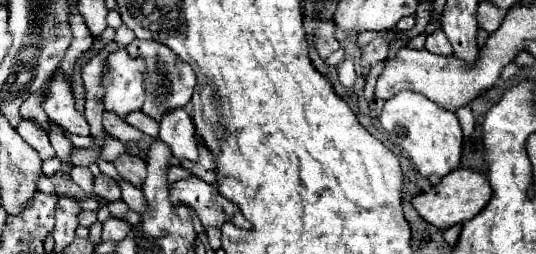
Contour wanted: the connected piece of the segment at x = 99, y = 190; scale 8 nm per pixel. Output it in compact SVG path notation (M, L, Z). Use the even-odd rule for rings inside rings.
M100 174L96 176L94 180L94 188L96 188L96 194L108 202L114 202L114 200L120 200L122 194L120 194L120 186L116 180L112 180L110 176L106 174Z

